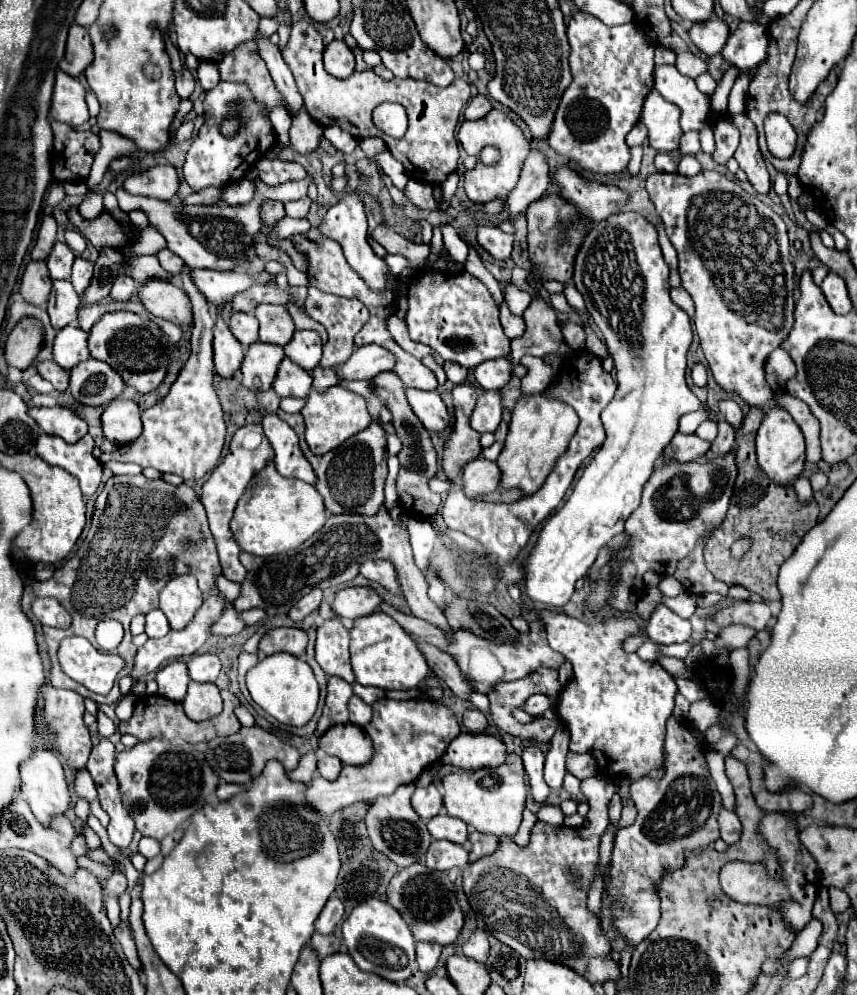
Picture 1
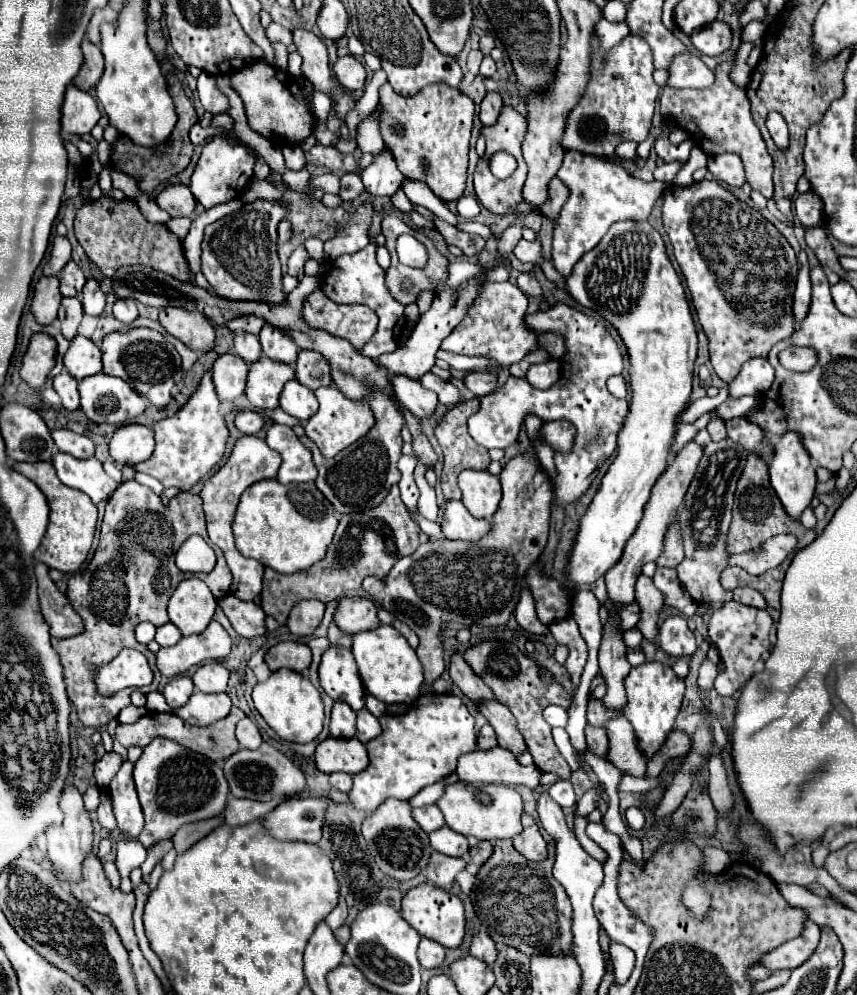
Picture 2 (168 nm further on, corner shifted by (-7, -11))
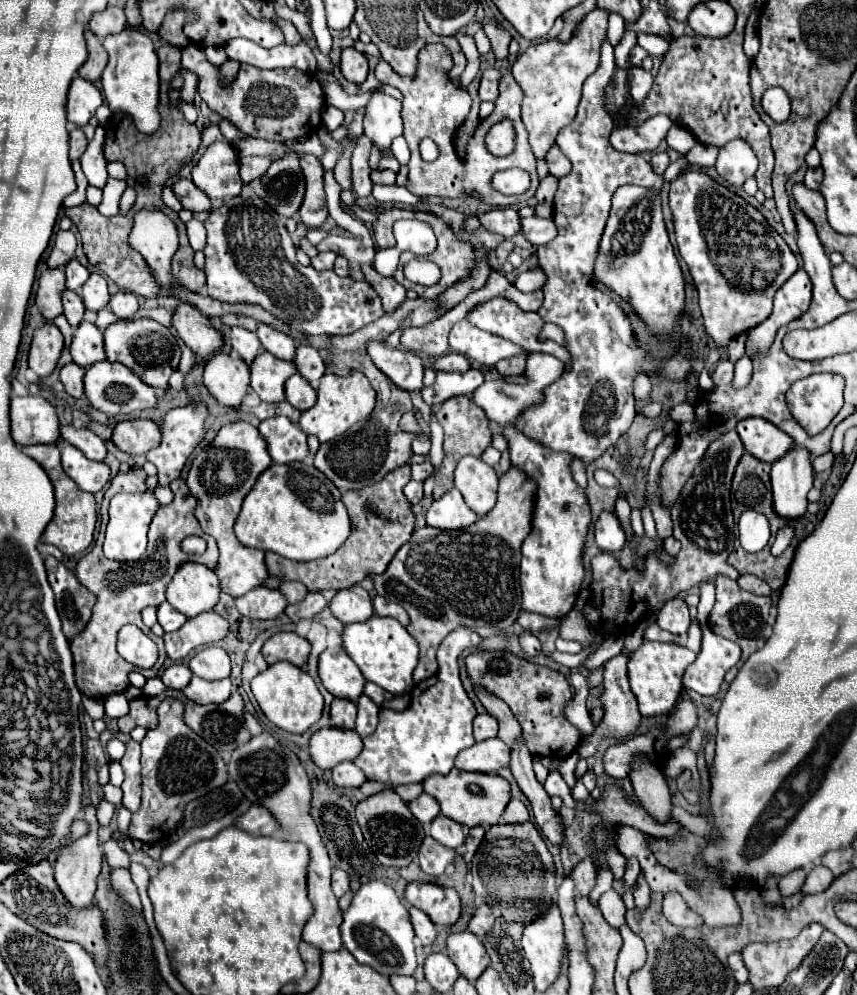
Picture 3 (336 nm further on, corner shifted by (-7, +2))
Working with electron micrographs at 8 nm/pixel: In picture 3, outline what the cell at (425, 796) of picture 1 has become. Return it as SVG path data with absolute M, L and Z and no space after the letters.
M421 793L417 799L409 801L407 805L409 805L411 813L419 819L421 825L429 825L439 815L439 803L427 793Z

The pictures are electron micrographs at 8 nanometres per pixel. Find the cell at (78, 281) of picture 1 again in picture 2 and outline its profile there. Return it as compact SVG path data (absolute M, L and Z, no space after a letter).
M87 278L83 292L81 292L81 302L83 302L83 310L89 316L99 316L105 308L105 294L99 286L99 282L95 278Z

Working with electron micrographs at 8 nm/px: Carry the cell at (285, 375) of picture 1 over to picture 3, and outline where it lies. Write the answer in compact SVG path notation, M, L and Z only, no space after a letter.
M295 373L293 377L287 379L287 383L285 383L285 397L299 411L311 409L315 405L315 401L317 401L315 389L299 373Z

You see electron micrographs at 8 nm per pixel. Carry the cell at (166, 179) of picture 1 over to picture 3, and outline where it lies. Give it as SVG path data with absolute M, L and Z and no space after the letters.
M179 179L173 185L173 191L185 209L189 209L193 213L201 213L201 211L209 213L211 211L209 197L205 197L205 193L201 193L201 189L197 189L191 179Z

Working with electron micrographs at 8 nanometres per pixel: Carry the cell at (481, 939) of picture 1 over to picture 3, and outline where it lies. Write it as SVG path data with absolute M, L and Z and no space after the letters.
M481 903L475 909L475 913L473 913L471 921L469 921L469 931L475 933L475 935L479 935L479 937L483 937L493 927L493 921L495 921L495 915L493 915L491 907L487 903Z

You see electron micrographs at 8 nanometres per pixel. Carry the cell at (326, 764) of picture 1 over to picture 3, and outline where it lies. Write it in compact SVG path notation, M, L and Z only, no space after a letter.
M339 763L335 769L333 769L333 783L339 785L339 787L345 787L345 789L357 789L361 787L363 783L367 781L365 773L355 765L355 763Z

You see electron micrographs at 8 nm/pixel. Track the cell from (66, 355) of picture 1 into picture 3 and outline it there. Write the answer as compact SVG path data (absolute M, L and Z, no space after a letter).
M81 321L73 335L71 343L71 355L73 361L81 367L89 367L101 359L105 359L105 349L103 349L103 333L87 321Z

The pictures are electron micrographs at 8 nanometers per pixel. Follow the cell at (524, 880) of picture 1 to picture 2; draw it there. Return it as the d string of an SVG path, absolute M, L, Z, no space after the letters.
M495 840L493 856L481 866L477 882L471 892L471 902L485 930L495 942L503 942L533 954L569 954L573 956L573 932L569 896L563 886L553 878L553 842L547 844L549 856L543 862L529 862L515 852L511 840Z

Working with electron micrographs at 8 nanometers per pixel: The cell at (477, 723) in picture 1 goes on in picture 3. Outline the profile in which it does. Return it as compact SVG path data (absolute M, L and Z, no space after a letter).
M489 713L475 717L475 721L473 721L475 741L485 741L485 739L497 737L497 731L499 731L499 729L497 729L497 721L495 721L495 717L491 717Z

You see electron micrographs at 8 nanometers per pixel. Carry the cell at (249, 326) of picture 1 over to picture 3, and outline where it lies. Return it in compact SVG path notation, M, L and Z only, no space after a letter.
M231 327L231 347L239 353L241 359L251 363L257 357L257 351L261 349L261 343L255 333L243 329L243 327Z

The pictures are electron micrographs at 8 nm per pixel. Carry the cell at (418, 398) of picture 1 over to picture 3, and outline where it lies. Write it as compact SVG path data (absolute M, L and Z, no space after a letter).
M369 341L367 353L373 363L401 389L419 391L423 387L423 361L411 353L401 349L391 349L381 341Z

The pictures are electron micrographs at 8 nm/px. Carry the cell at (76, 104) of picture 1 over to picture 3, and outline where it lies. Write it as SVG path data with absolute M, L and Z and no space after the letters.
M75 75L69 87L69 97L67 97L67 119L77 127L83 127L89 123L89 119L95 115L101 103L103 103L101 91L87 79Z

